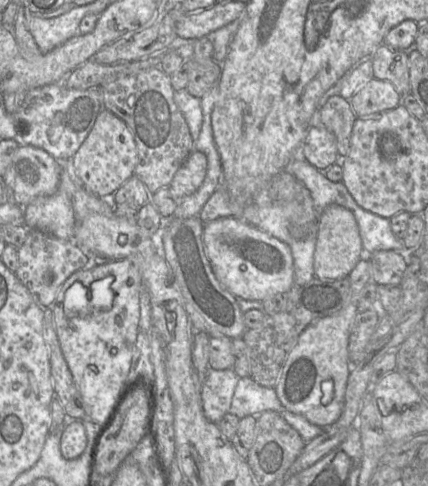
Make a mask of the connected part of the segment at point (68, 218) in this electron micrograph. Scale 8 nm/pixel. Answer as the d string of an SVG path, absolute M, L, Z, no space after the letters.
M61 163L62 171L57 191L50 196L40 196L24 207L24 225L28 229L47 232L59 239L73 240L75 214L72 196L75 184Z

